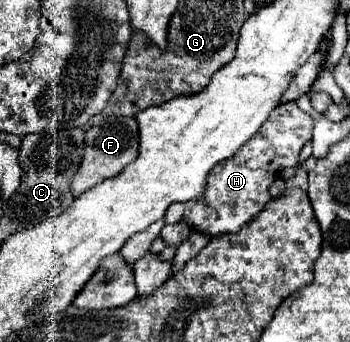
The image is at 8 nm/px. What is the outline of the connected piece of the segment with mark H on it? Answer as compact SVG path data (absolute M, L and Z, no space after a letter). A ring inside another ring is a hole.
M293 101L275 107L257 135L245 143L245 147L241 147L231 159L225 159L213 167L205 195L193 203L173 203L165 213L165 223L185 221L191 229L207 233L209 237L217 237L221 233L237 233L271 199L269 187L279 177L279 173L285 167L299 165L299 151L311 139L311 131L313 119Z

